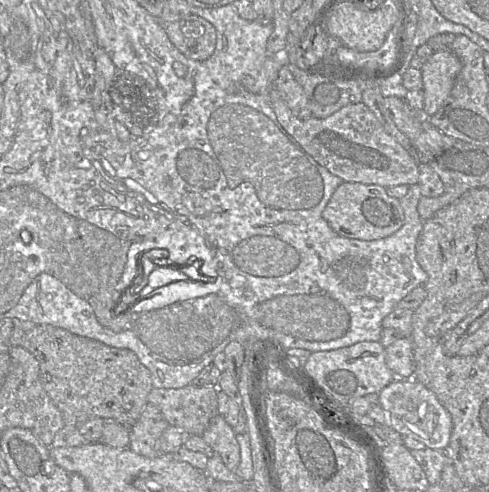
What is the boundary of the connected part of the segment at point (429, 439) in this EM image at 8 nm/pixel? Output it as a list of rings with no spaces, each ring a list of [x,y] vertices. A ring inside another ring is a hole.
[[[395,378],[379,393],[379,405],[390,417],[390,427],[402,437],[411,437],[427,448],[446,450],[452,432],[452,417],[436,395],[412,379]]]

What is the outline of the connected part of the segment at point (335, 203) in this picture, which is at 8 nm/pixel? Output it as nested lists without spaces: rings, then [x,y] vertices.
[[[343,182],[325,209],[323,218],[340,236],[359,240],[378,240],[398,231],[404,223],[404,212],[398,198],[387,194],[386,188],[377,184]]]

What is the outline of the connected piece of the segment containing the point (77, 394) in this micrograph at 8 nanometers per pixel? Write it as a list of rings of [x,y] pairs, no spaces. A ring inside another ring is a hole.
[[[36,325],[24,333],[21,346],[39,361],[40,380],[55,406],[60,411],[65,426],[79,427],[92,418],[116,421],[131,426],[141,415],[148,394],[154,388],[151,373],[127,348],[115,348],[98,340],[79,336],[53,325]]]

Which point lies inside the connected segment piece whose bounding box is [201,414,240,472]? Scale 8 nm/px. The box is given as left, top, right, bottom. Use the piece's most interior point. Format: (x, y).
(219, 435)

